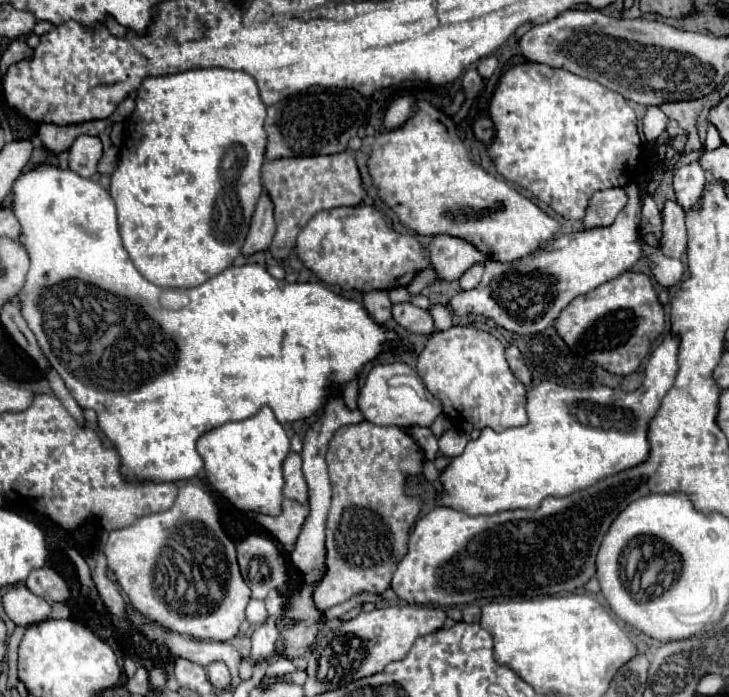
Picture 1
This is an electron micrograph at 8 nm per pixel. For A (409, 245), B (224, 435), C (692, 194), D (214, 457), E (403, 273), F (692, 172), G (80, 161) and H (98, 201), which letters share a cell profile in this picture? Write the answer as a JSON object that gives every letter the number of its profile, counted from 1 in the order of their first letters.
{"A":1,"B":2,"C":3,"D":2,"E":1,"F":3,"G":4,"H":5}

